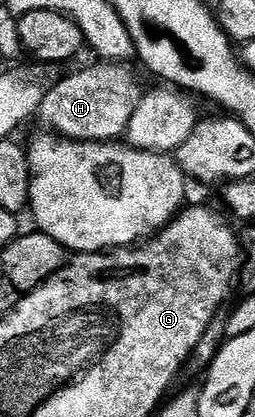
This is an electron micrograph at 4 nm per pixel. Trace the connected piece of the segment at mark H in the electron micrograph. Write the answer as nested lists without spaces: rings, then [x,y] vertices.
[[[96,62],[90,68],[82,72],[73,72],[62,75],[56,84],[46,91],[39,120],[46,124],[46,129],[52,130],[56,135],[63,136],[67,140],[78,142],[113,142],[124,137],[129,131],[131,114],[139,106],[143,95],[143,88],[137,85],[137,80],[128,72],[126,65],[121,62]]]

